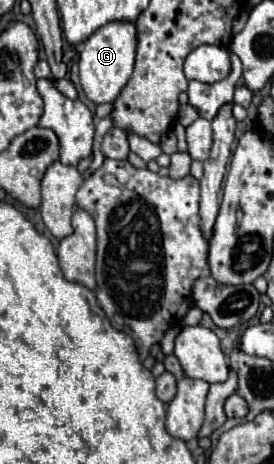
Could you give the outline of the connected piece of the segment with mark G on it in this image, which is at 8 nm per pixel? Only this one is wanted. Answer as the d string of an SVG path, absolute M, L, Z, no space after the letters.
M129 20L107 22L85 40L79 52L79 78L89 100L101 104L101 102L113 102L119 96L121 88L131 78L135 48L137 48L137 28Z

